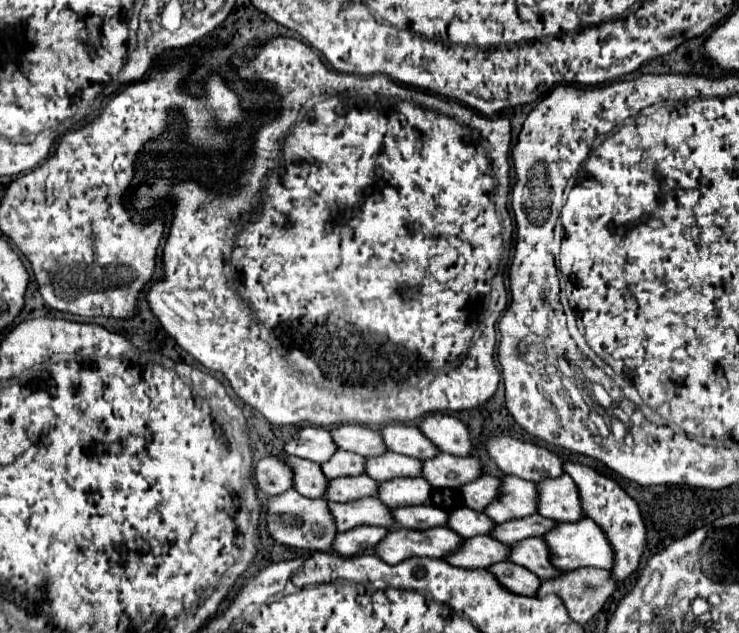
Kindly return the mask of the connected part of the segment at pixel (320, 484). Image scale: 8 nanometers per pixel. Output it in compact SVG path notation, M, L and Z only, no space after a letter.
M282 453L282 457L294 467L294 489L310 499L324 499L328 491L328 477L322 473L322 467L314 461L290 457Z

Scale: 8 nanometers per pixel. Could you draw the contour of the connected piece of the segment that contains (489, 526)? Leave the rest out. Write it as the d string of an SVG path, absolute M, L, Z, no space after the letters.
M462 507L450 513L448 527L458 531L458 535L462 535L464 539L472 539L476 535L490 535L496 523L486 513Z

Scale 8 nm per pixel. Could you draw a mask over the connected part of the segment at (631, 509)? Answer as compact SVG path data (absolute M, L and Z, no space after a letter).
M564 463L564 473L568 473L576 481L578 491L580 491L582 509L586 511L590 519L594 519L606 531L606 537L610 539L614 547L614 553L616 553L616 565L612 569L614 579L618 581L626 579L632 571L638 569L640 557L646 547L646 525L644 525L638 503L614 479L600 475L592 467L586 467L580 463Z

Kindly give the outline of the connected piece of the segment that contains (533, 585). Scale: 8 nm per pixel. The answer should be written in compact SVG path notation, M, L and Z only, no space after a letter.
M510 561L496 563L496 565L490 567L490 571L494 571L494 575L498 577L498 581L506 589L510 589L514 593L536 595L538 589L540 589L540 585L542 585L542 579L538 575L534 575L526 567L516 565L516 563L510 563Z

